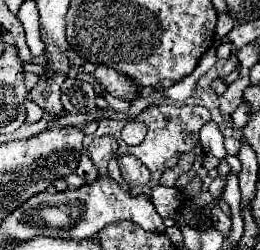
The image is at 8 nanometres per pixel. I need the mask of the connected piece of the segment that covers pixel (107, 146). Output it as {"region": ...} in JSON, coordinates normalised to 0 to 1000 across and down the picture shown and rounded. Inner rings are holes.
{"region":[[[369,548],[338,584],[335,616],[385,684],[381,708],[415,708],[415,644],[450,596],[454,572],[438,548]]]}

